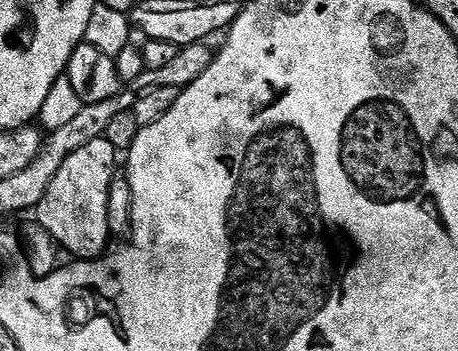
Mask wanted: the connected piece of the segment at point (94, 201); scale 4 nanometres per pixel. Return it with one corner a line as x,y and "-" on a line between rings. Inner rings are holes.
105,137
87,142
80,150
68,156
55,176
43,201
37,205
35,215
48,231
37,228
29,236
29,264
37,276
49,276
55,270
57,248
53,237
77,260
92,260
102,256
110,247
112,239
109,210
110,186
117,175
115,166
119,159
116,148
-
54,263
54,264
53,264
-
33,268
34,269
33,269

